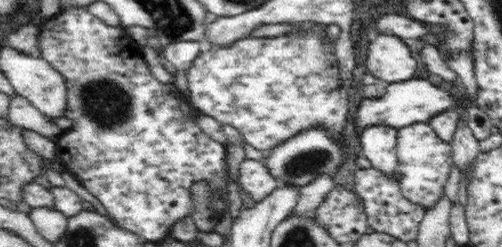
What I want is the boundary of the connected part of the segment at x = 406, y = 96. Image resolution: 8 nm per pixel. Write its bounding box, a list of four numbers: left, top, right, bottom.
[351,77,461,137]

